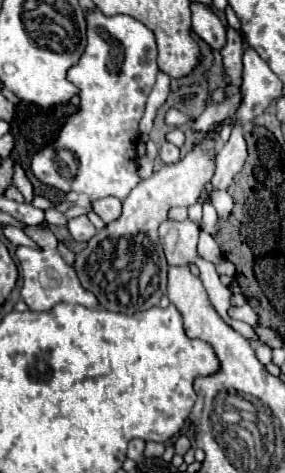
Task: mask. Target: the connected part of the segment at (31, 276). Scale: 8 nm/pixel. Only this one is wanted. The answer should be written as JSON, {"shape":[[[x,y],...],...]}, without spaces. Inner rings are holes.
{"shape":[[[47,222],[35,224],[35,226],[25,226],[23,228],[25,234],[29,238],[33,238],[37,242],[37,248],[25,248],[19,246],[17,248],[17,260],[21,264],[21,274],[23,274],[23,288],[21,288],[21,298],[27,304],[29,310],[33,312],[47,312],[51,310],[55,304],[81,304],[85,308],[95,308],[95,296],[89,290],[83,290],[83,286],[79,286],[79,278],[75,274],[75,270],[65,264],[65,260],[59,256],[57,252],[57,238],[55,234],[49,230]]]}

